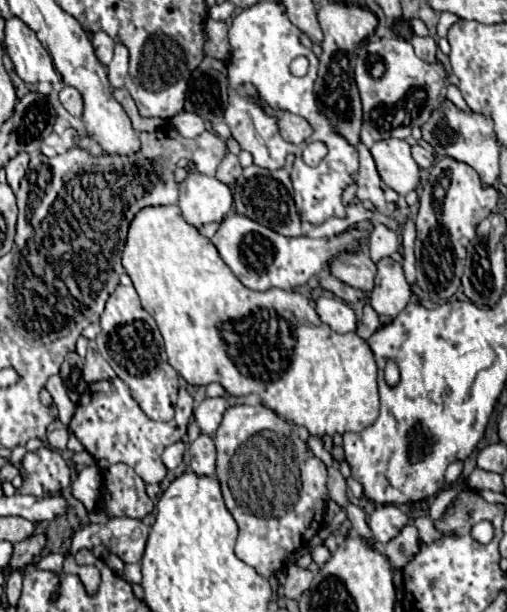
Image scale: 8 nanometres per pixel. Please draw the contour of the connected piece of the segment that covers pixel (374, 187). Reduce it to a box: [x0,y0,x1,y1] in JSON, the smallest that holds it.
[355,141,387,213]

